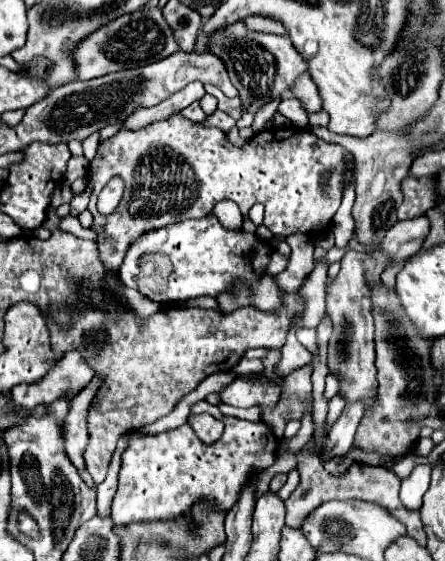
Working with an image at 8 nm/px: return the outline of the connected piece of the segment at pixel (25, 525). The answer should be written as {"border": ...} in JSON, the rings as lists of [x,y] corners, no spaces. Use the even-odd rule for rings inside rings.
{"border":[[[19,513],[19,531],[27,533],[29,537],[39,537],[39,525],[35,525],[31,513]]]}

